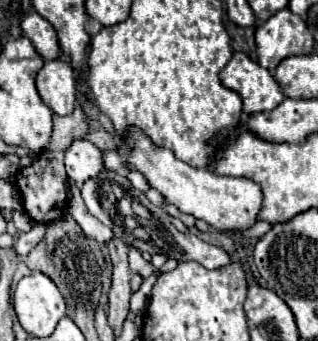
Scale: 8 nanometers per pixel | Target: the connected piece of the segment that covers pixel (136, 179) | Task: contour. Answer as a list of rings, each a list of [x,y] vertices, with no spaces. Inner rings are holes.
[[[128,170],[128,172],[126,172],[126,178],[128,178],[130,184],[132,184],[134,188],[138,188],[140,192],[146,192],[146,190],[148,190],[148,182],[146,182],[146,178],[144,178],[138,170]]]

